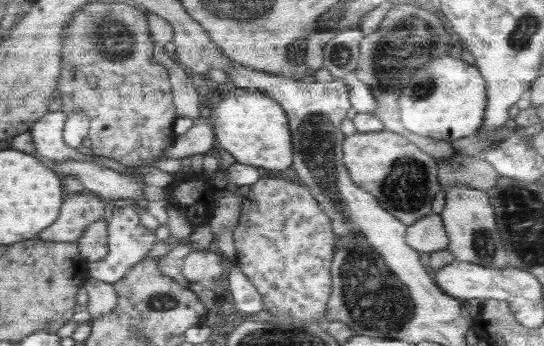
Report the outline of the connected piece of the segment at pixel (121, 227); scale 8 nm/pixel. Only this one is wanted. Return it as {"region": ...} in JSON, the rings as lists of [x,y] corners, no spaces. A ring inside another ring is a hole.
{"region":[[[133,205],[121,208],[111,207],[106,217],[108,253],[102,260],[90,262],[88,277],[113,284],[122,279],[133,265],[140,262],[156,243],[156,235],[148,232],[139,221],[139,215]]]}

